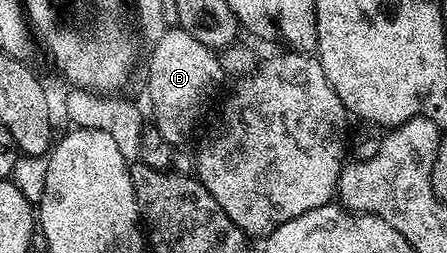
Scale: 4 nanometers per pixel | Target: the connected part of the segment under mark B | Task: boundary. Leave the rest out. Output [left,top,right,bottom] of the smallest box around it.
[148,26,224,146]

